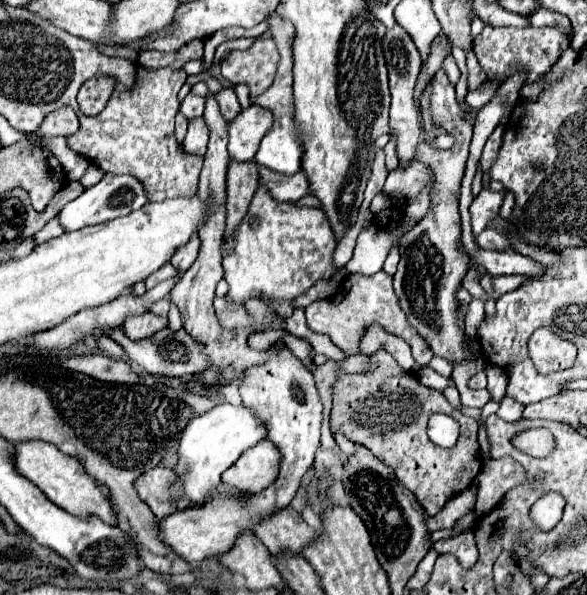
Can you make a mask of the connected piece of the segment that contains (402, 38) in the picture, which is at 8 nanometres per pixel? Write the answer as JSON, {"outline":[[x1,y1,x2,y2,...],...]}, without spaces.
{"outline":[[398,24,392,30,386,30,382,38,382,48,384,48,384,58,386,58,386,68,388,68,388,78,390,78,390,92,392,92,392,106,390,106,390,128,392,134,398,138,398,158,400,164,410,164,416,152,416,144,420,142,422,136,422,126,420,126,420,116,414,106,414,84,416,76,422,66,422,58,418,48,414,46,414,40,406,30,402,30]]}

